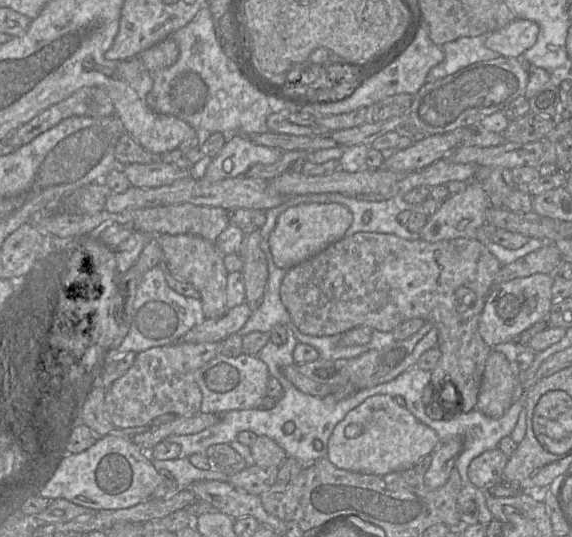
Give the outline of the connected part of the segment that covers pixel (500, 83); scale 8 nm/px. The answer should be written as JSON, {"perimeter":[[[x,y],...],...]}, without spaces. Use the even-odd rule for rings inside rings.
{"perimeter":[[[501,56],[474,63],[437,81],[426,82],[412,97],[408,126],[435,135],[478,123],[524,96],[528,79],[527,63],[522,58]]]}

